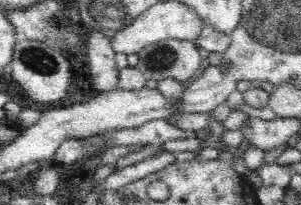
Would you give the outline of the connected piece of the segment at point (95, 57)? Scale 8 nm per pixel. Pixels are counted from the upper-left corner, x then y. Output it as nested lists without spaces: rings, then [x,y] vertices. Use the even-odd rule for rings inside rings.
[[[90,29],[86,48],[93,88],[100,93],[117,90],[120,88],[118,85],[120,70],[115,64],[116,52],[112,49],[112,41],[102,32]]]

